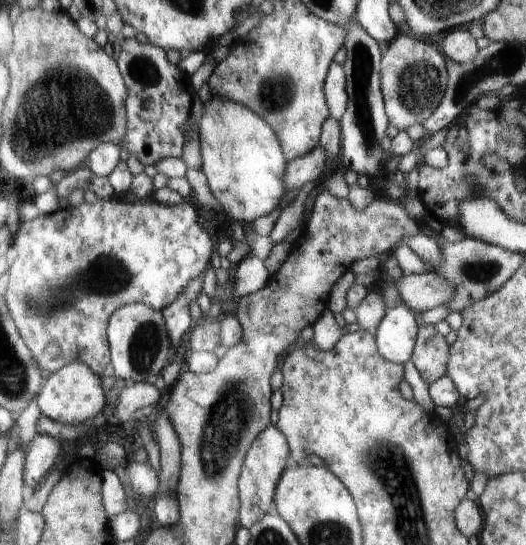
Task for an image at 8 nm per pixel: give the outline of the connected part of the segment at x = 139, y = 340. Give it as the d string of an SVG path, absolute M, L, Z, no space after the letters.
M135 303L120 308L111 319L108 333L112 365L120 383L133 381L155 384L175 357L175 343L171 339L166 315L151 305Z

